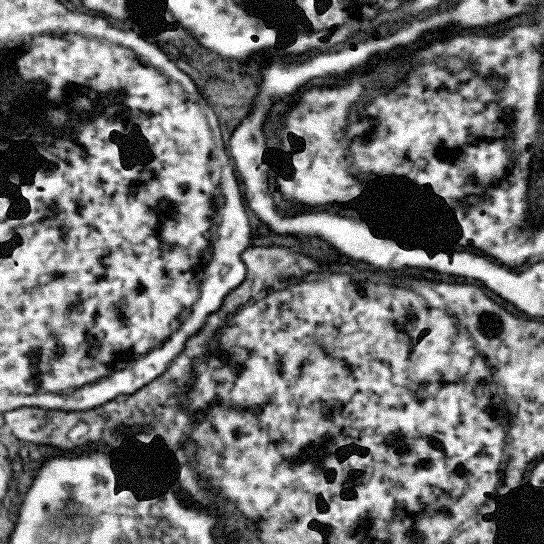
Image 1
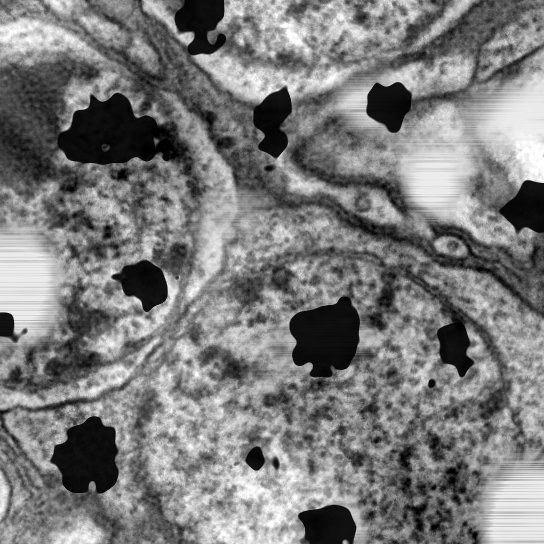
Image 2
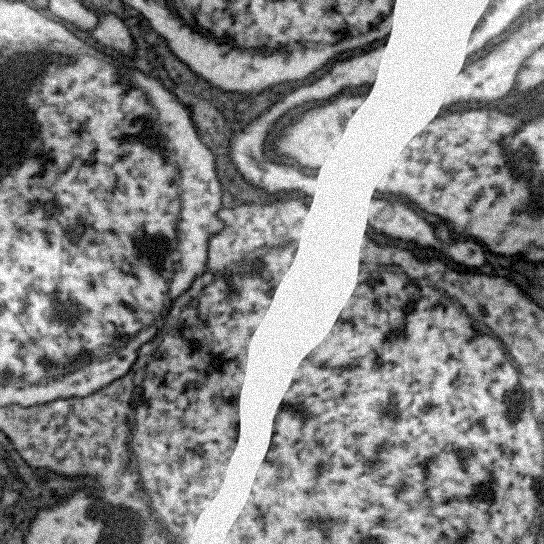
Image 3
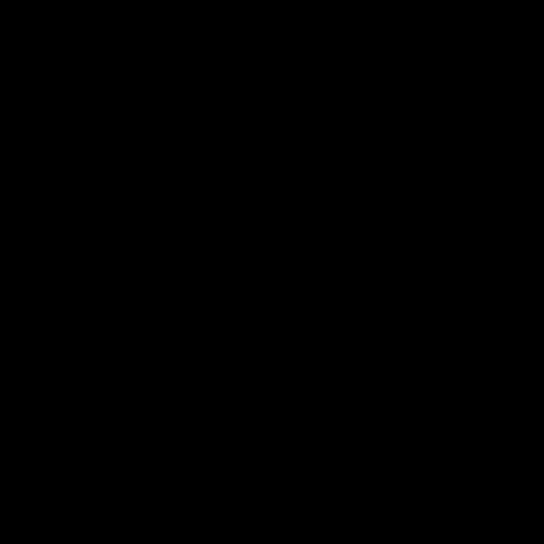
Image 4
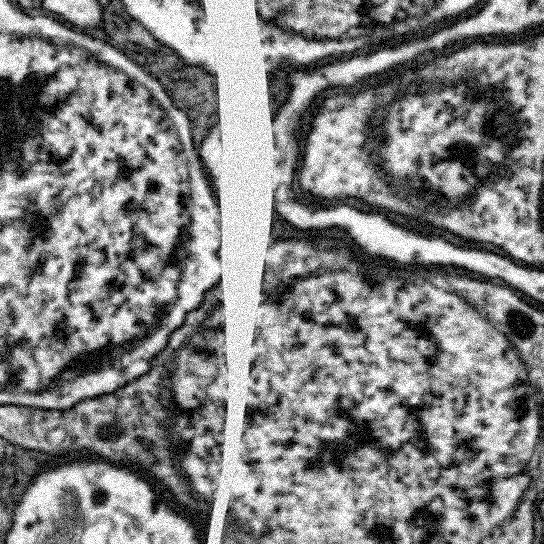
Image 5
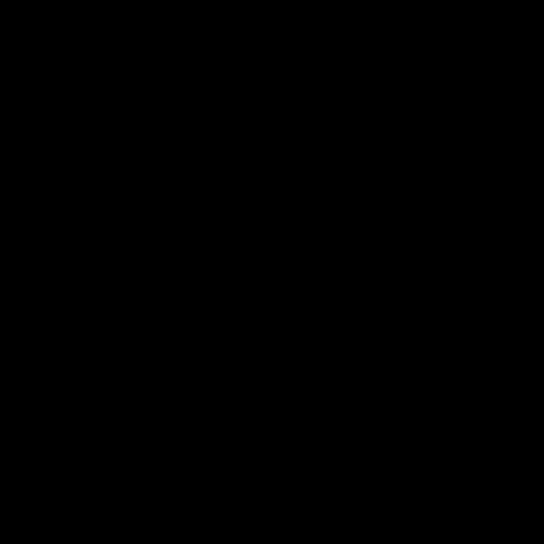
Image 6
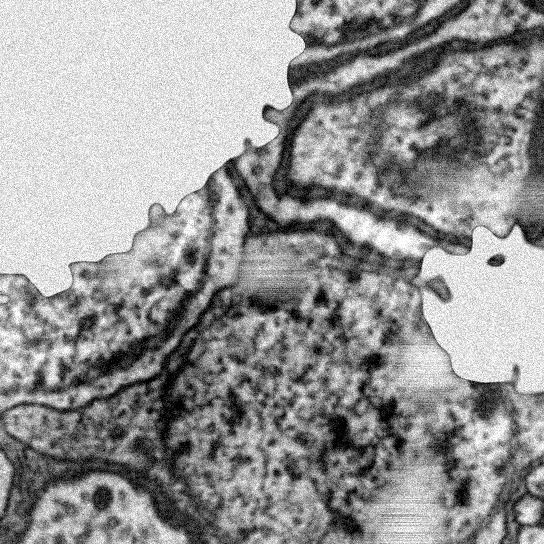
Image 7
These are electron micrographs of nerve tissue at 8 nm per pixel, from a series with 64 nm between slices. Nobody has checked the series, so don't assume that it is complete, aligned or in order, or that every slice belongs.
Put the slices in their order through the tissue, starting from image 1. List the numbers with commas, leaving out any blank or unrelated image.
1, 5, 7, 3, 2

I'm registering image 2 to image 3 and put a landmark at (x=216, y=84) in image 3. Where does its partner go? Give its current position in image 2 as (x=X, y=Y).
(x=238, y=93)

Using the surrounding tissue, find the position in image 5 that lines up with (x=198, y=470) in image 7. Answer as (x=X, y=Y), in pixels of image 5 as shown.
(x=193, y=470)

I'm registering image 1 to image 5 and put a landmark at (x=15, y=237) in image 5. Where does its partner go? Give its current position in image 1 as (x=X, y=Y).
(x=36, y=238)

